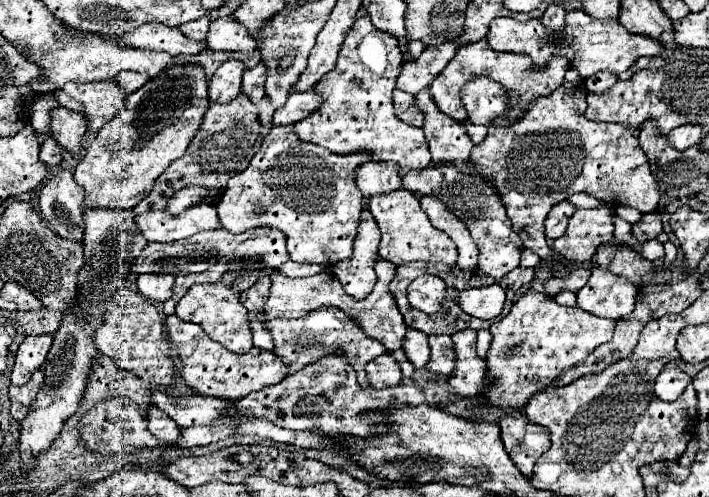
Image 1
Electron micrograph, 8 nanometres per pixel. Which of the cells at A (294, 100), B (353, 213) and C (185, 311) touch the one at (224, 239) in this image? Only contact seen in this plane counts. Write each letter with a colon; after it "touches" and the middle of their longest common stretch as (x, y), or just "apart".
A: apart
B: touches (262, 226)
C: touches (247, 257)

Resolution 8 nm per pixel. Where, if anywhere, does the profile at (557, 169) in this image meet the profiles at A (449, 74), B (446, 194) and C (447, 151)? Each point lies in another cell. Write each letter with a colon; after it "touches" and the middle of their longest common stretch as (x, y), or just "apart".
A: touches (508, 93)
B: touches (507, 215)
C: touches (478, 166)

